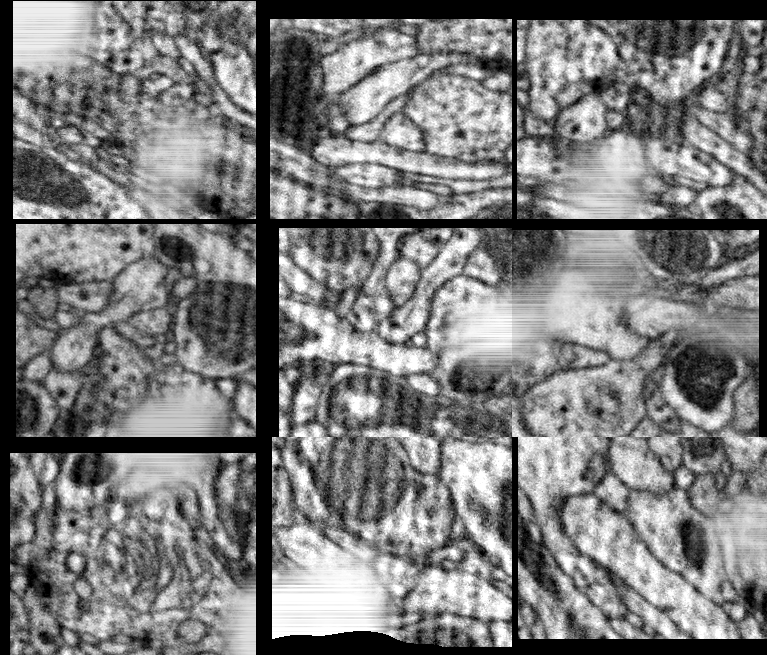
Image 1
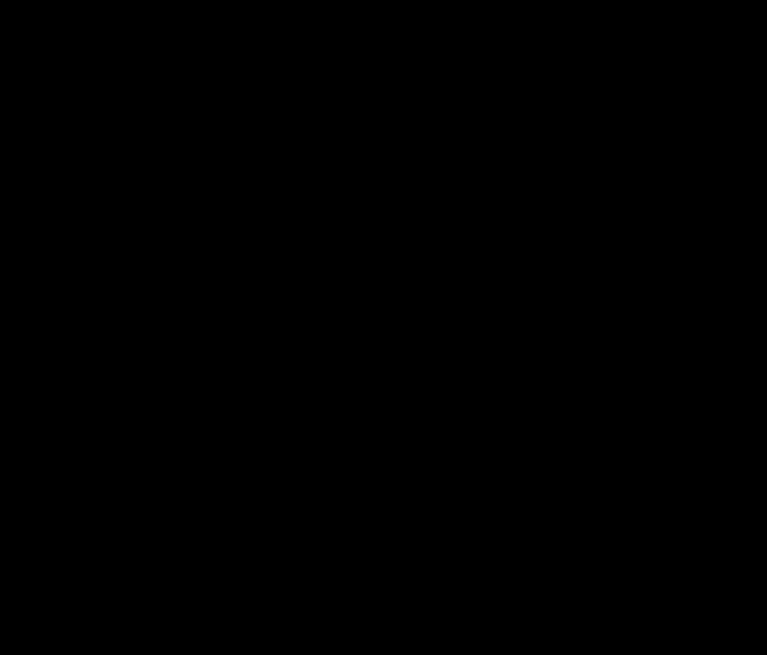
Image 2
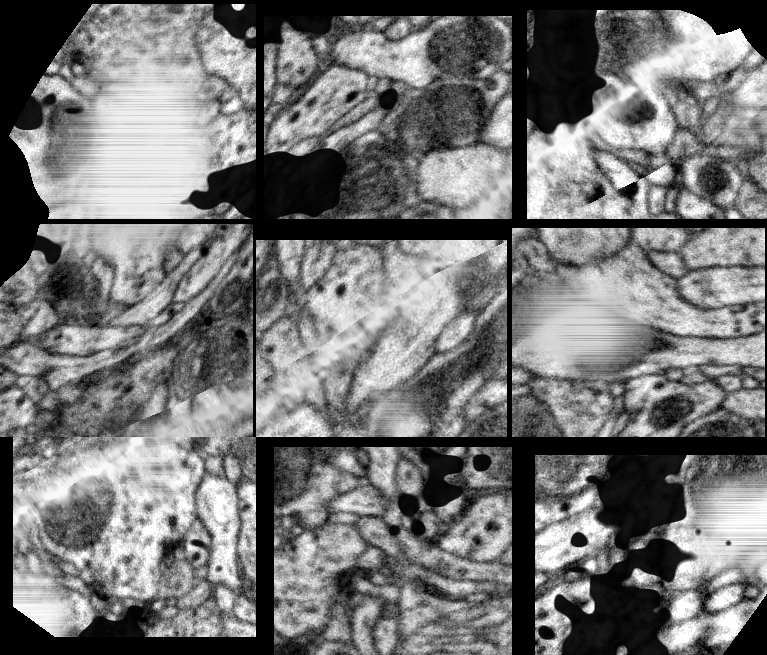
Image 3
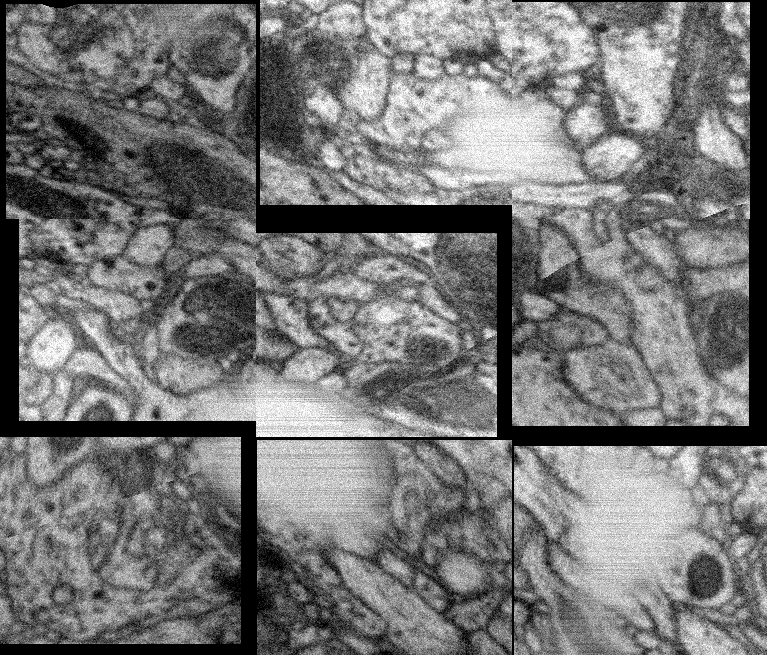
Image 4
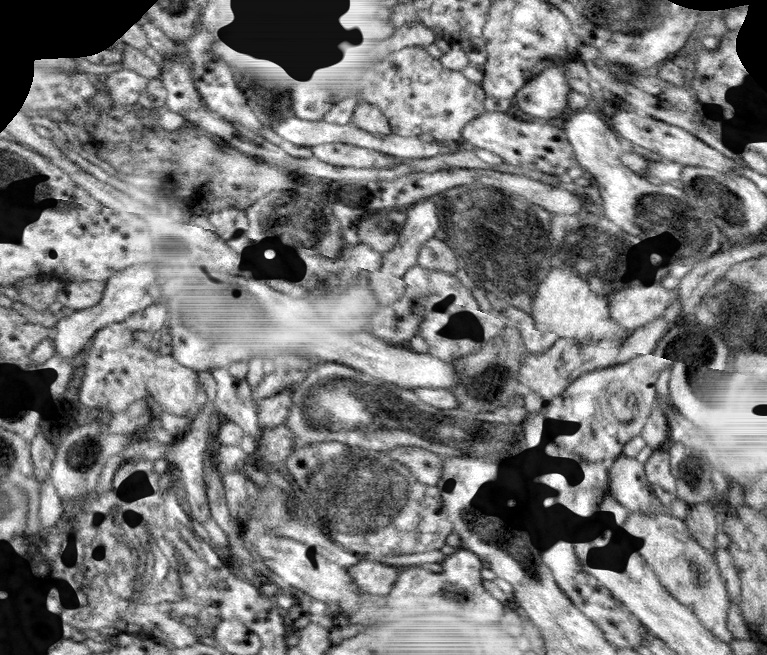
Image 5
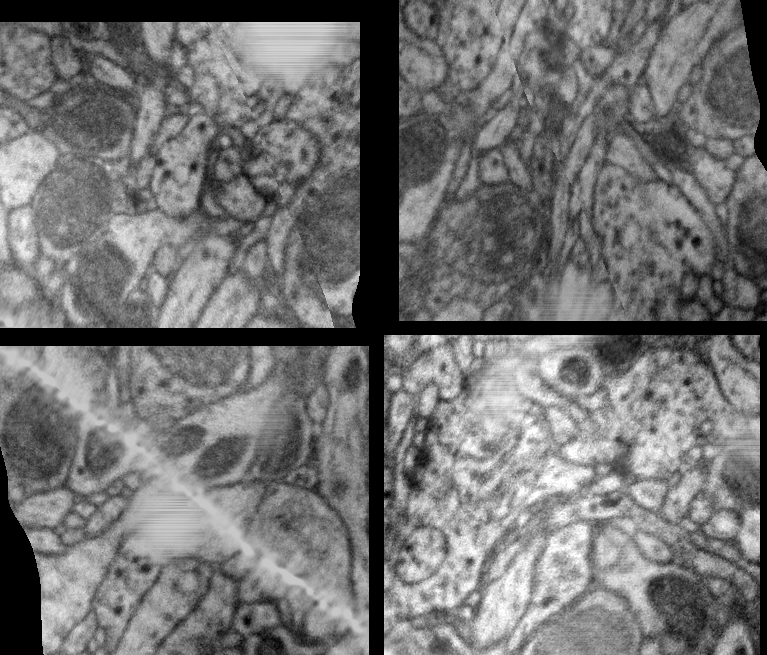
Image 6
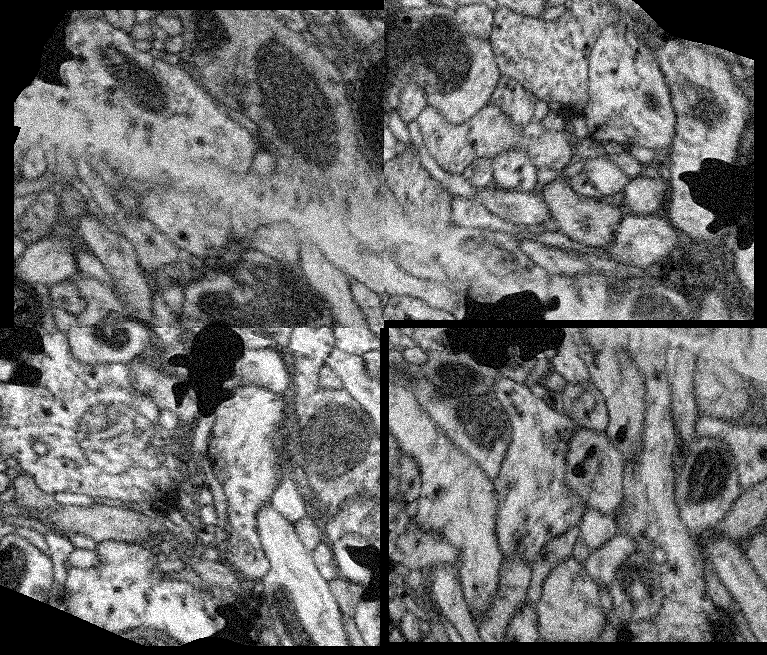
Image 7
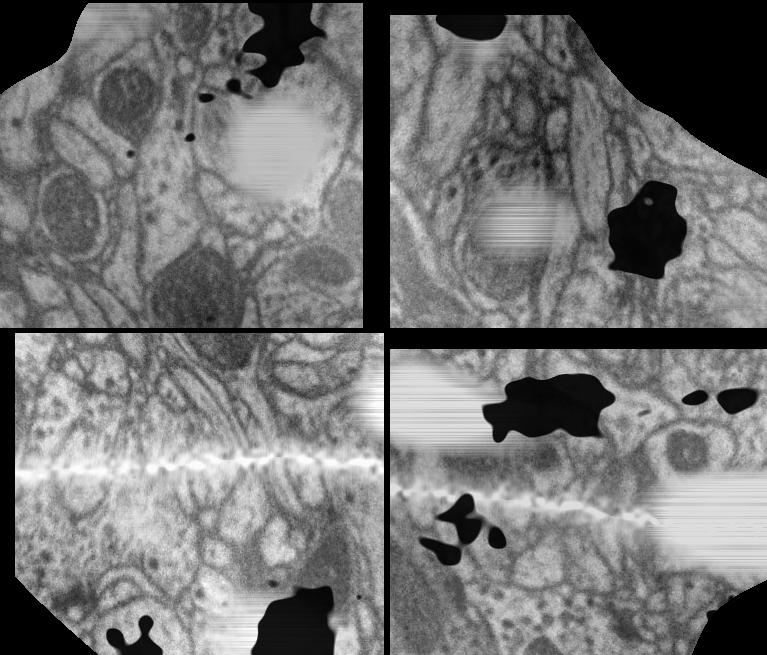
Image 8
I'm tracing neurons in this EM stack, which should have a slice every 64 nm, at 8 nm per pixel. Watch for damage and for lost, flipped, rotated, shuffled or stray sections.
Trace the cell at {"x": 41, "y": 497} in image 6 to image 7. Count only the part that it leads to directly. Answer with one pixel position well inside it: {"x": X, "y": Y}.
{"x": 371, "y": 625}

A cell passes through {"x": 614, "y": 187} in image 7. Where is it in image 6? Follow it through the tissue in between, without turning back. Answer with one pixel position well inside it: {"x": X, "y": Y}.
{"x": 239, "y": 201}

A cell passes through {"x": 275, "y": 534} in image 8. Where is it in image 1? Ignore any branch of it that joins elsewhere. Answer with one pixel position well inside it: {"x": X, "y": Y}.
{"x": 365, "y": 101}

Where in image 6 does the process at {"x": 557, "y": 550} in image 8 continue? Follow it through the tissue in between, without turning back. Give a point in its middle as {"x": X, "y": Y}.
{"x": 425, "y": 67}

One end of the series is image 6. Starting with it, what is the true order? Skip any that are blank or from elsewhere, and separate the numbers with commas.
6, 3, 5, 1, 8, 4, 7

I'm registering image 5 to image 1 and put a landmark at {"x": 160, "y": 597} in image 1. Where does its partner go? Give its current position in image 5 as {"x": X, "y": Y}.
{"x": 157, "y": 589}

